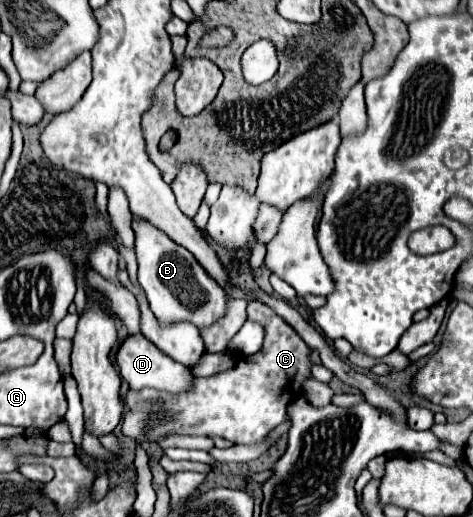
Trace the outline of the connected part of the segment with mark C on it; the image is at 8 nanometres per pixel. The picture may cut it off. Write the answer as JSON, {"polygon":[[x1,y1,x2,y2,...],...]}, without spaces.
{"polygon":[[249,302,247,314,251,320,261,322,265,330,265,344,263,348,253,354,237,360,237,366,219,372,215,376,207,378,195,378,195,390,191,394,179,394,179,398,171,398,169,394,159,394,157,390,129,390,125,396,125,406,127,414,123,420,123,434,137,438,139,434,149,434,149,436,161,436,171,432,177,434,191,434,191,436,221,436,231,440,233,444,261,444,279,424,285,422,285,408,291,402,293,391,302,391,303,378,311,374,311,360,309,360,309,348,307,344,299,338,299,334,279,316,275,314,269,306,263,302]]}

